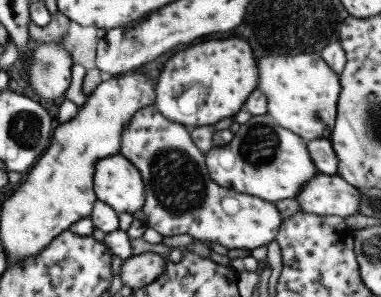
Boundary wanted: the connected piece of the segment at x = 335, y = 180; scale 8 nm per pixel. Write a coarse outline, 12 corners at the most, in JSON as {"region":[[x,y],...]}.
{"region":[[318,173],[295,196],[319,217],[359,214],[359,193],[337,174]]}

